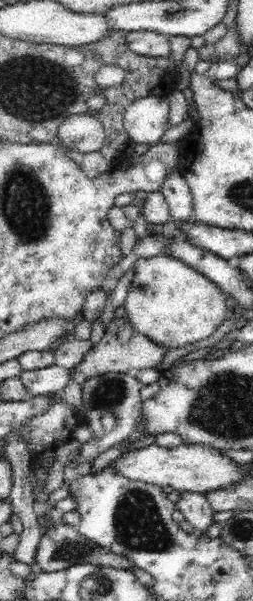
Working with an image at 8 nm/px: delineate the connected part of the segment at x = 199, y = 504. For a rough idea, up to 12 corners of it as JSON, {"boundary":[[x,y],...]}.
{"boundary":[[180,492],[175,509],[204,535],[215,512],[205,494]]}

